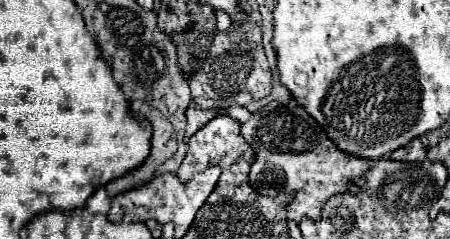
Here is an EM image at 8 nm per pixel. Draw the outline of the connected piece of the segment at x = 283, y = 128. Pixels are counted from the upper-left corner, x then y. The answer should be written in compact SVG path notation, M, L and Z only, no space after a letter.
M291 100L289 104L269 102L259 112L255 112L249 122L241 126L241 134L245 136L245 140L249 140L257 154L251 166L249 182L259 194L293 194L293 200L289 202L287 210L289 220L295 222L299 222L303 214L313 220L321 216L325 202L333 194L347 190L351 194L357 194L361 188L355 184L355 180L371 168L369 158L355 156L337 148L329 140L325 130L317 124L317 120L309 116L305 108L299 106L295 100Z

